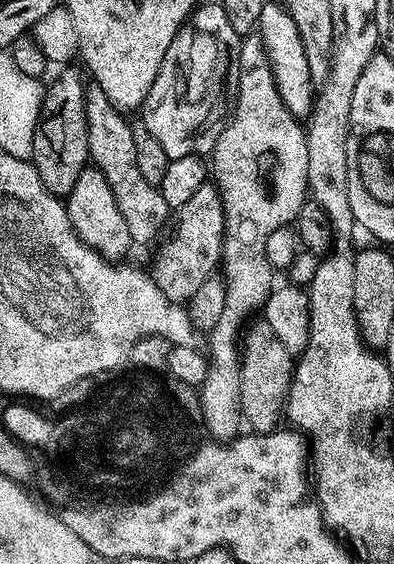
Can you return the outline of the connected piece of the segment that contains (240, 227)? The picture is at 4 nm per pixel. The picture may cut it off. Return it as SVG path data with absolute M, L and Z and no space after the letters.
M260 34L244 36L239 49L239 81L235 88L235 106L211 152L211 158L213 158L213 163L211 159L211 179L221 195L221 204L225 214L225 236L221 241L219 271L225 281L226 301L223 305L223 314L219 317L219 325L215 325L215 329L207 335L209 368L207 377L199 388L199 398L205 427L217 441L232 441L238 438L242 430L240 427L243 427L241 394L239 393L241 384L239 336L246 326L245 318L252 311L260 312L264 308L265 302L269 299L269 292L275 286L275 280L273 280L275 272L267 261L265 252L267 237L271 237L275 229L290 226L296 220L297 214L301 212L301 206L307 202L309 190L307 141L305 140L305 127L297 123L300 123L298 116L292 115L287 105L283 105L283 97L279 97L271 61L267 57Z

